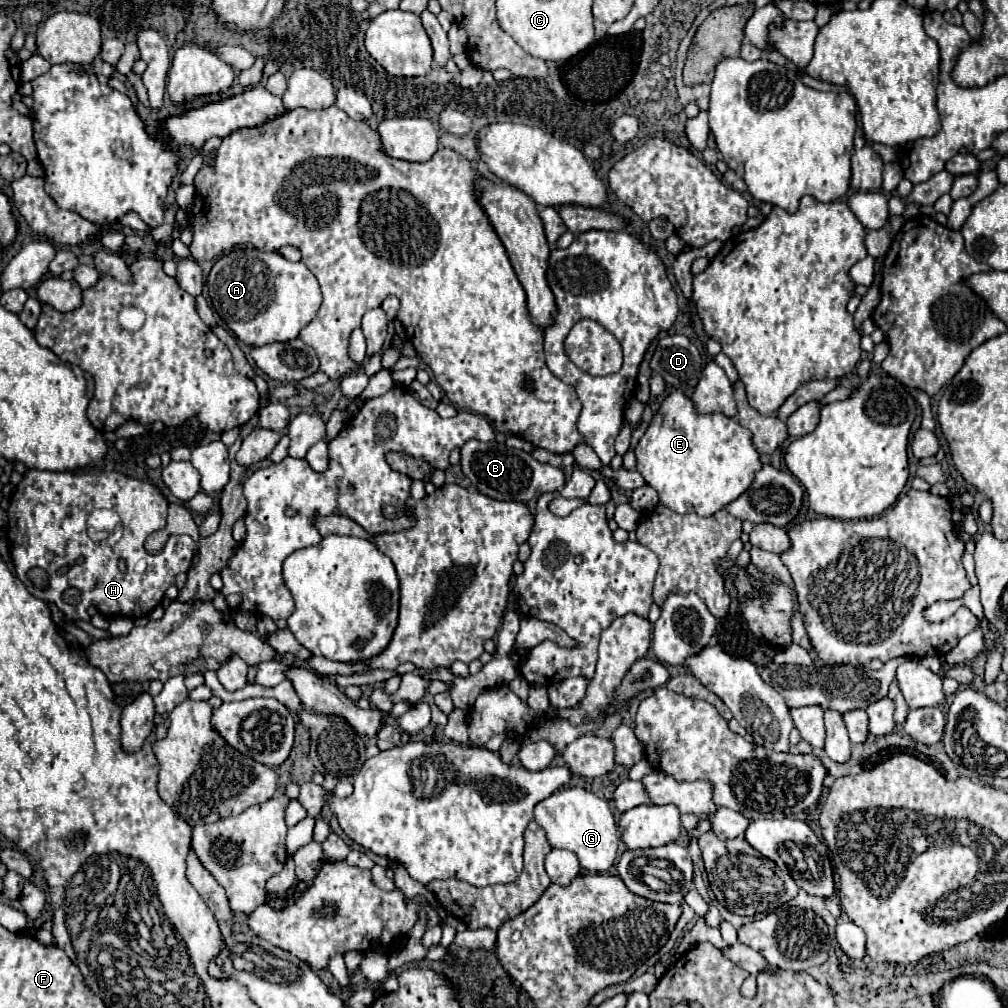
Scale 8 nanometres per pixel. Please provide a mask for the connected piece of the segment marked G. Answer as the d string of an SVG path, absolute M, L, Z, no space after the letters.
M582 787L558 789L534 807L534 821L546 831L550 847L572 851L578 857L582 869L592 873L604 873L612 867L618 853L620 837L606 799L600 799L598 795Z

